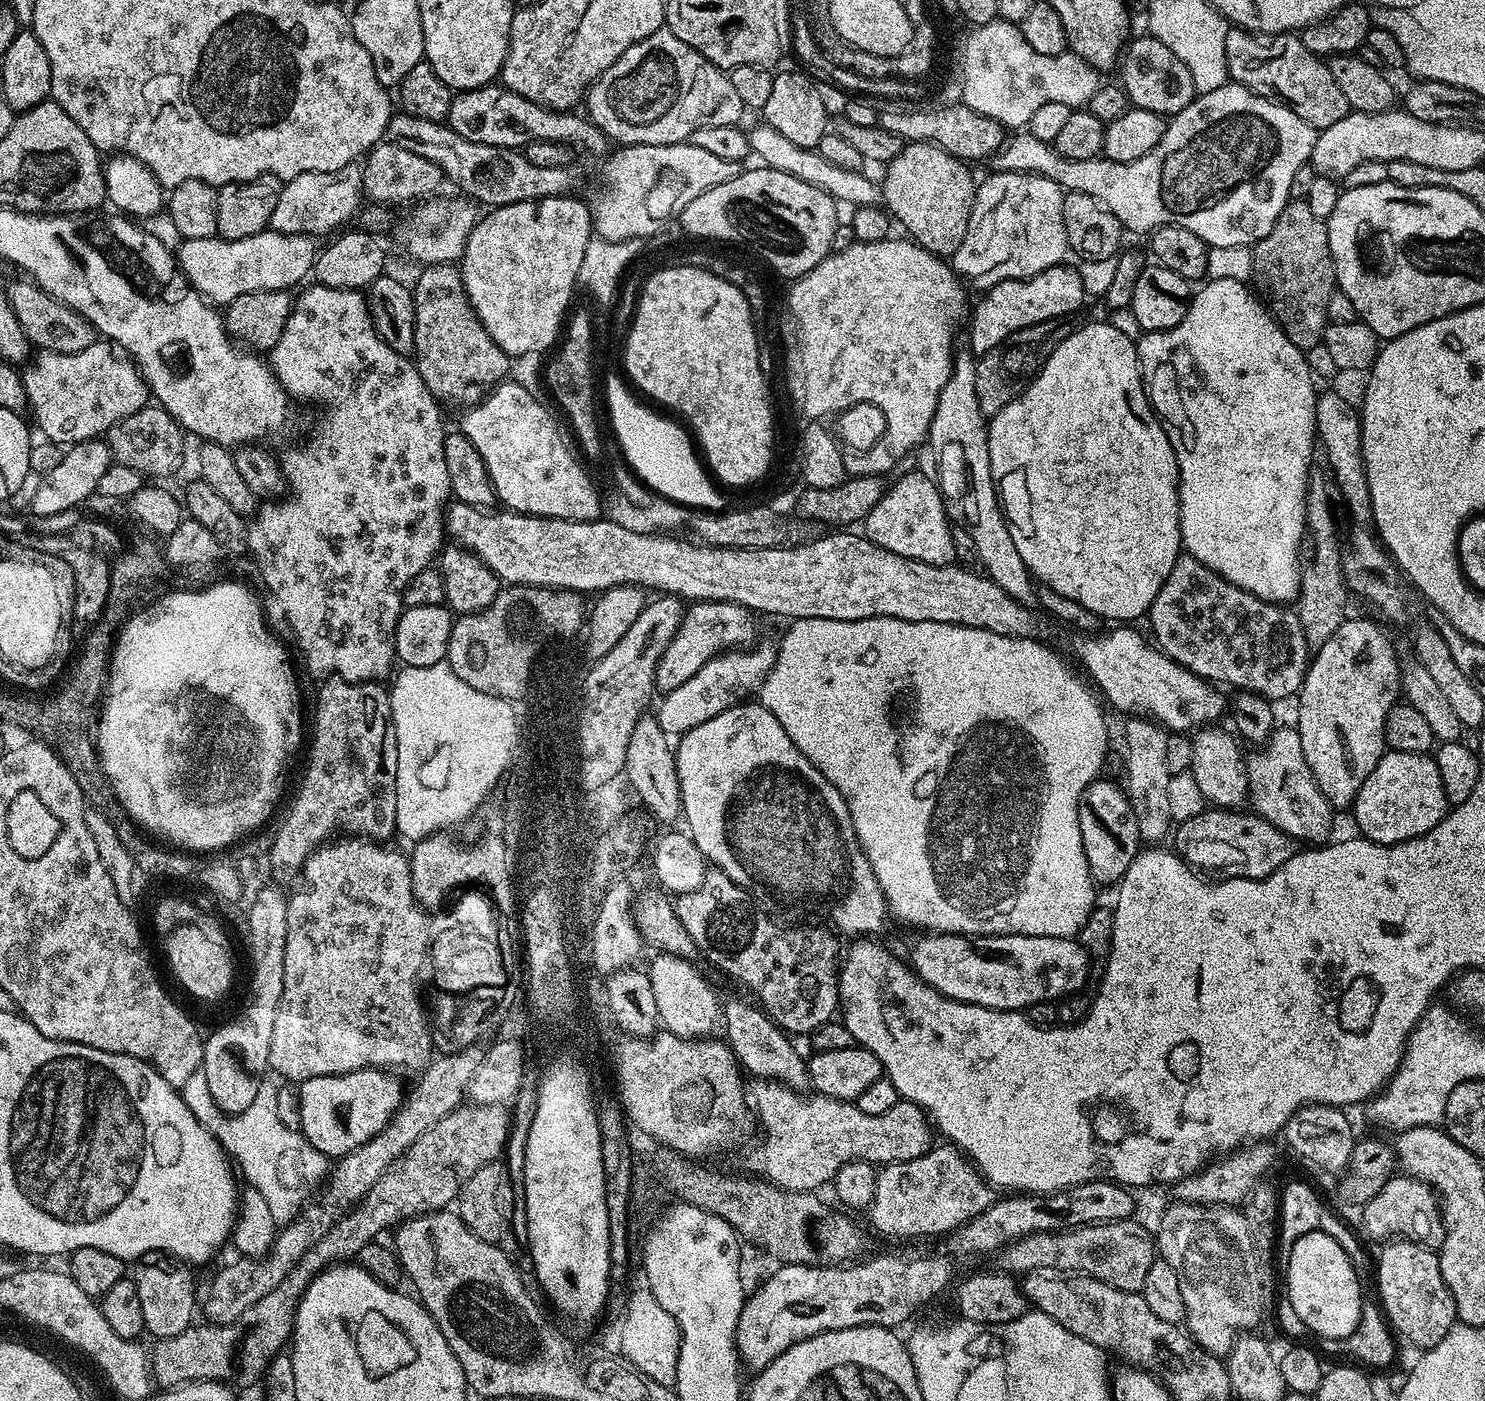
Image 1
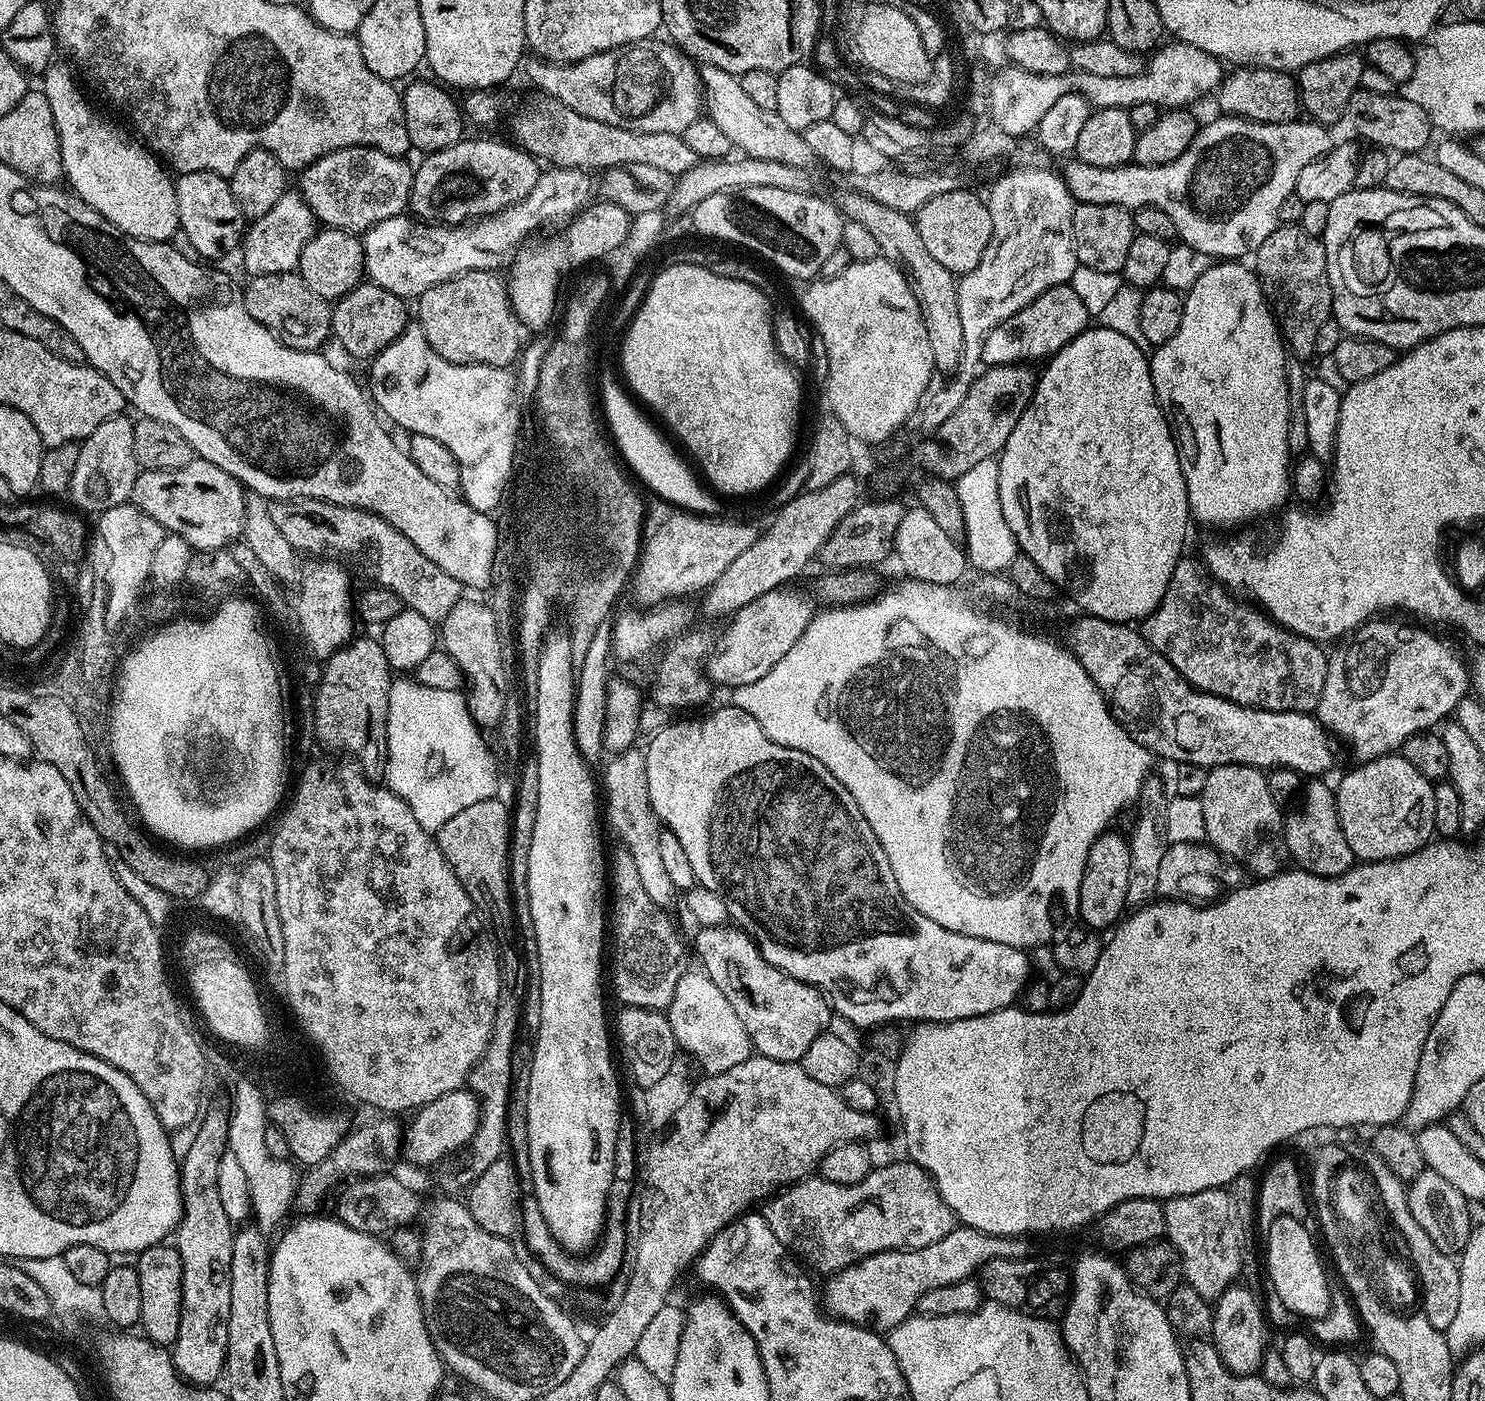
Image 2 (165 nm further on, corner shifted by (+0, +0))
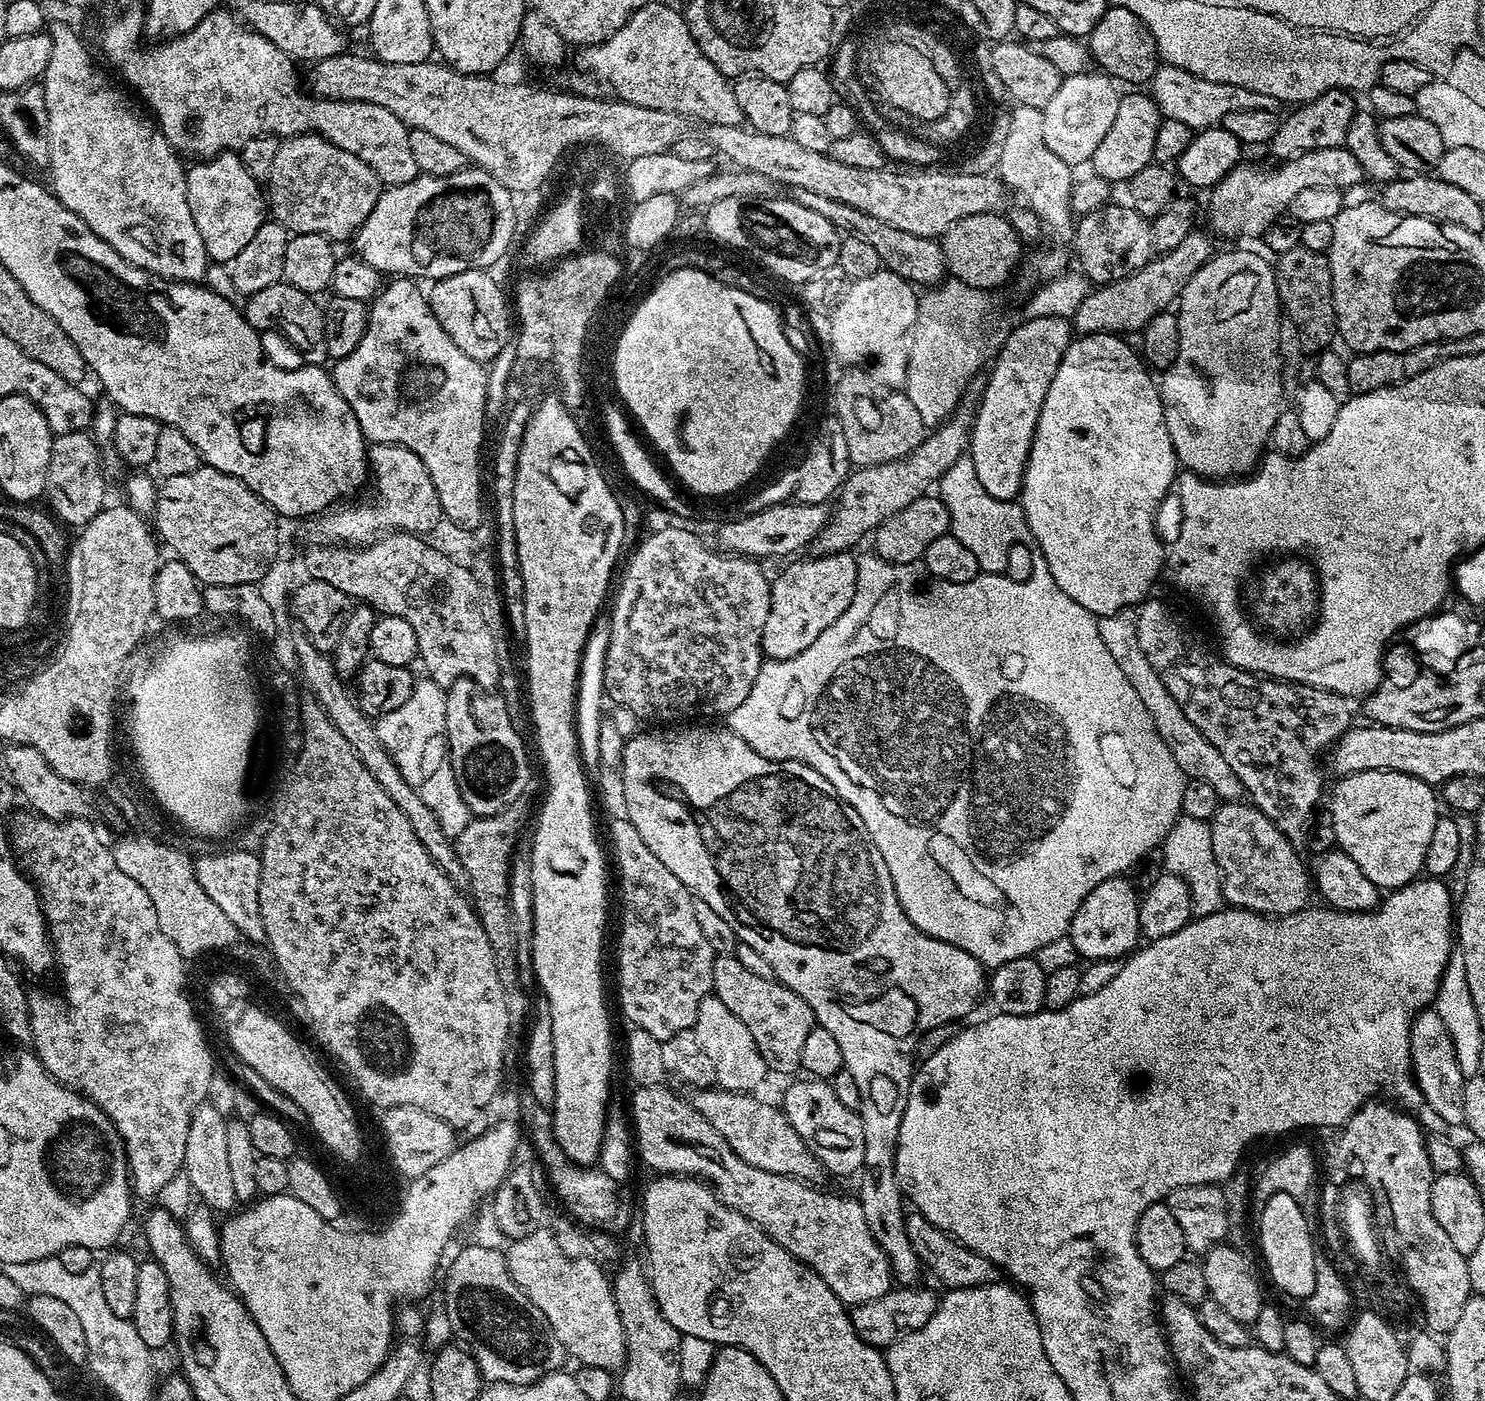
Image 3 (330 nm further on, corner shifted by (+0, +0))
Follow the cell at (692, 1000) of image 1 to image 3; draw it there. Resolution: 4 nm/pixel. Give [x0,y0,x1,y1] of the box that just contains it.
[696,994,770,1093]

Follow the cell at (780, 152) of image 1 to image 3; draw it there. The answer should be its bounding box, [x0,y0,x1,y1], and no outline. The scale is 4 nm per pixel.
[567,2,744,126]

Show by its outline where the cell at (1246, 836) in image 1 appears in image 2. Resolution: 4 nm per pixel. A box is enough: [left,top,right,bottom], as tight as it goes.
[1157,843,1246,905]

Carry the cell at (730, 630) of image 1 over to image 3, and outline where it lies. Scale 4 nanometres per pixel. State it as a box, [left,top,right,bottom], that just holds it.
[760,551,858,660]

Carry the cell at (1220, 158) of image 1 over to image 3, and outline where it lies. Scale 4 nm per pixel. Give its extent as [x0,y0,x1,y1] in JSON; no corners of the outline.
[1208,146,1366,237]

